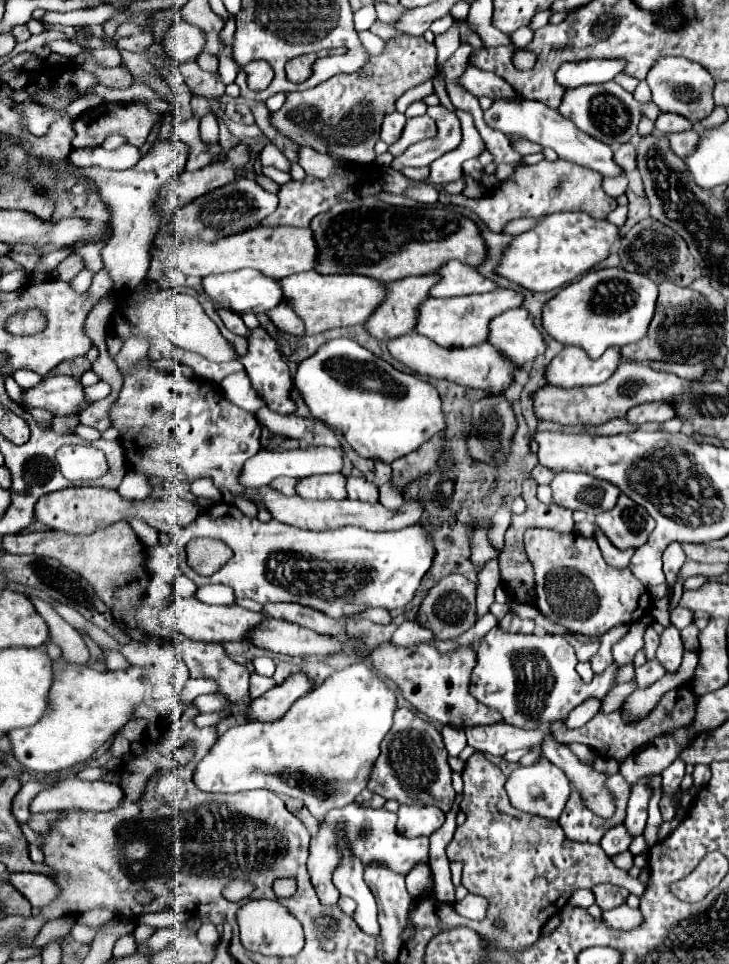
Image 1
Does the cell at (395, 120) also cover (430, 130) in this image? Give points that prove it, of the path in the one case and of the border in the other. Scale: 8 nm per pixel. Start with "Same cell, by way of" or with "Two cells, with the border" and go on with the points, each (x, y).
Two cells, with the border (389, 146), (392, 143), (398, 141), (398, 139), (400, 139), (400, 137), (402, 136), (402, 131), (404, 130), (407, 118)

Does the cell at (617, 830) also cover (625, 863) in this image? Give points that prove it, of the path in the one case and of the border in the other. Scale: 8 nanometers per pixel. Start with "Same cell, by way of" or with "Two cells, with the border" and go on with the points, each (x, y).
Two cells, with the border (611, 858), (614, 855), (617, 855), (618, 853), (622, 853), (622, 851), (629, 850)

